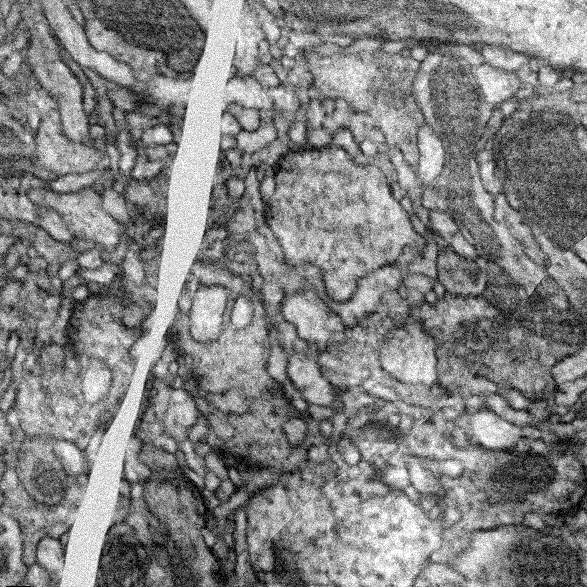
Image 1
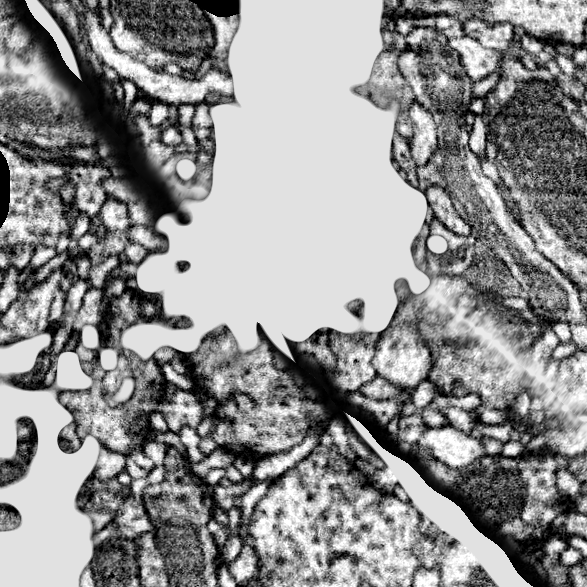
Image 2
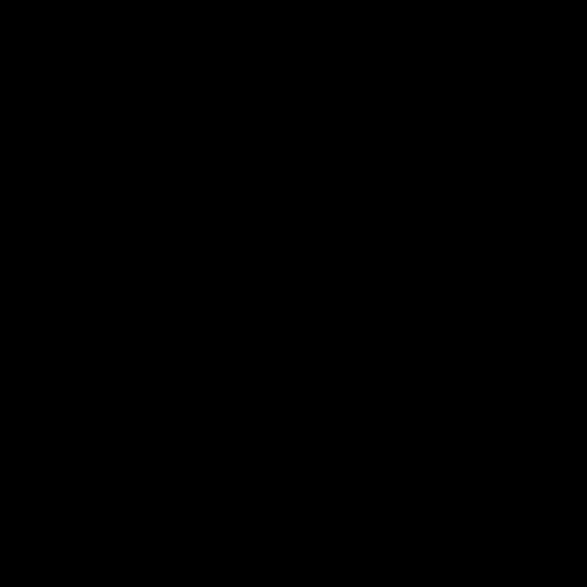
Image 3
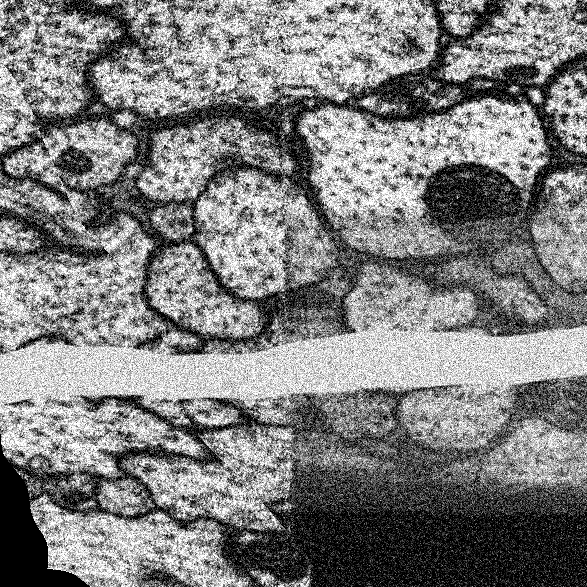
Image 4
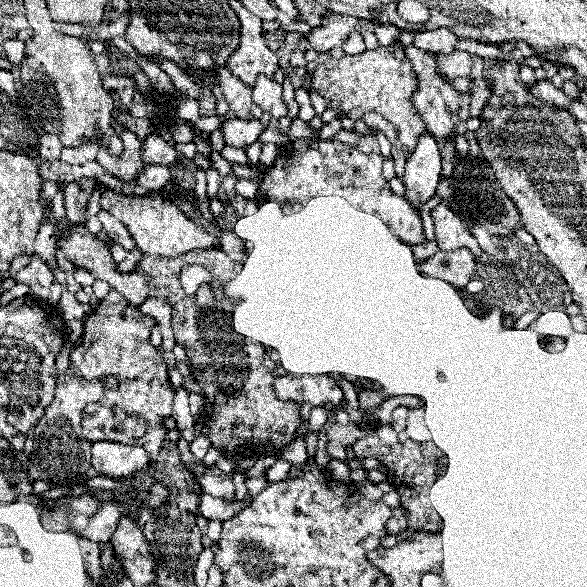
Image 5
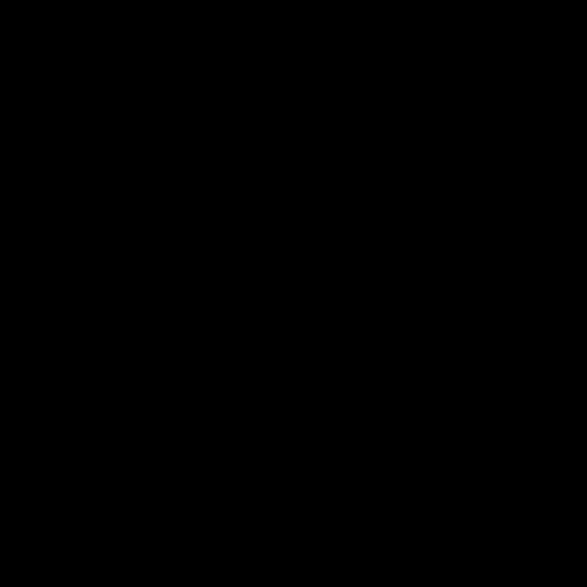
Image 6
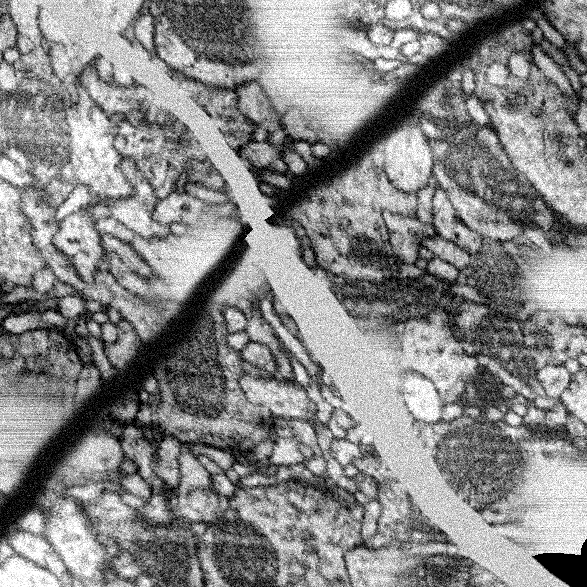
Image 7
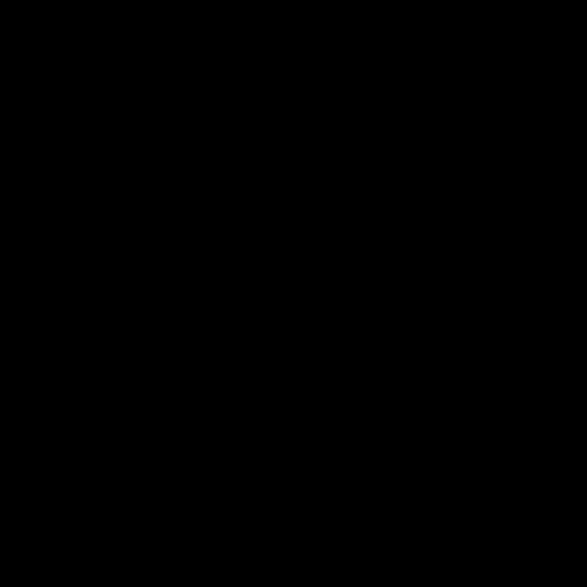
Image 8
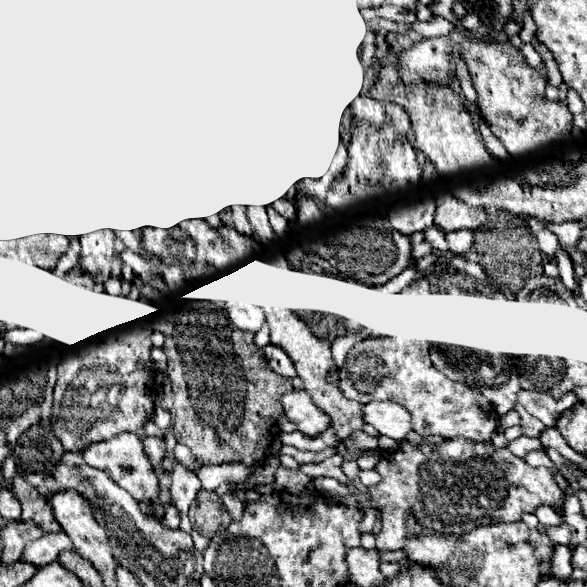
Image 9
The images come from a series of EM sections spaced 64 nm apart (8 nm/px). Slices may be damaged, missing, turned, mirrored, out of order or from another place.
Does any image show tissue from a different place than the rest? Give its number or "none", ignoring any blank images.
4

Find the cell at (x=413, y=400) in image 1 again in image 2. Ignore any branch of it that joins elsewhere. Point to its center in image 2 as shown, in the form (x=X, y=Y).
(x=377, y=388)

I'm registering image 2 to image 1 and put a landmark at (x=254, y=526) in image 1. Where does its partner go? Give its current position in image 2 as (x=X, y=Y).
(x=262, y=511)

